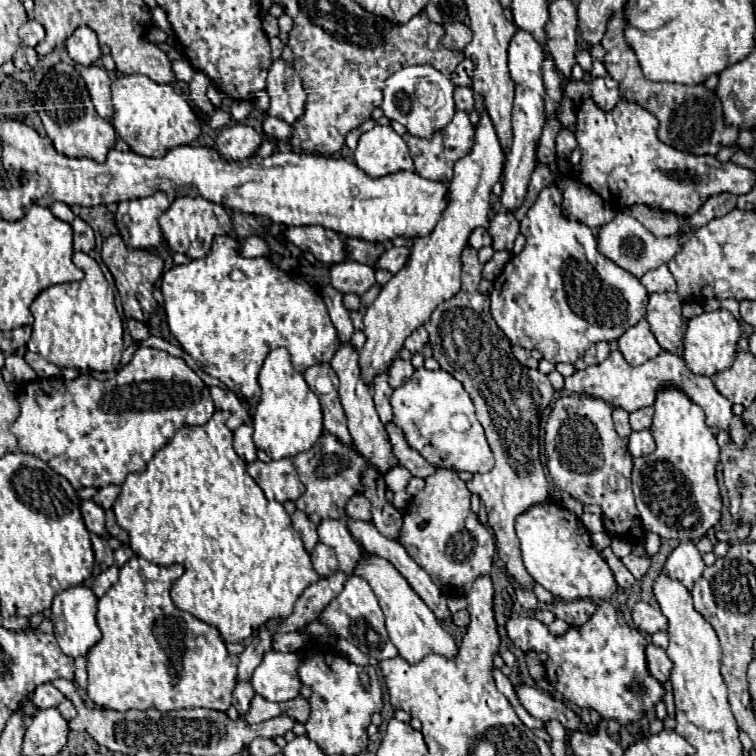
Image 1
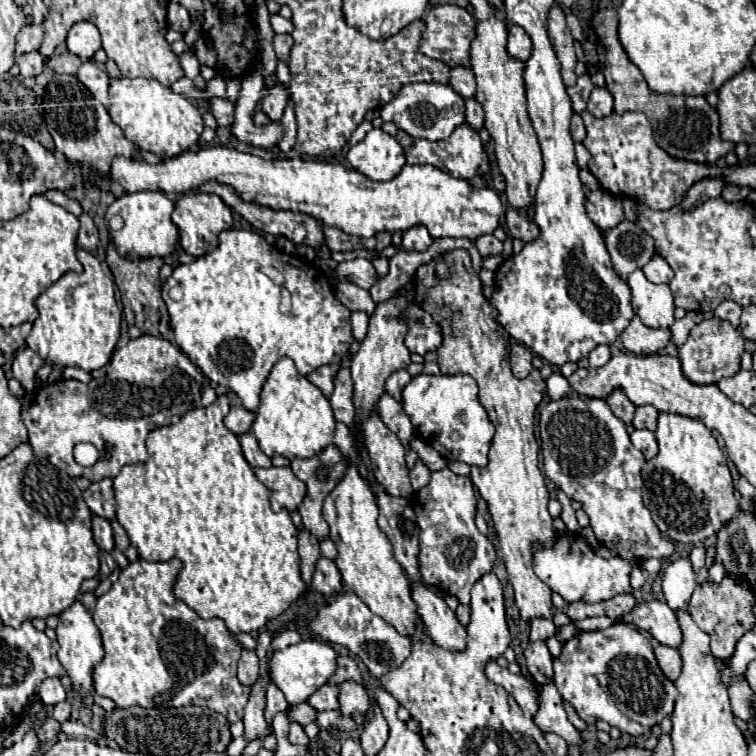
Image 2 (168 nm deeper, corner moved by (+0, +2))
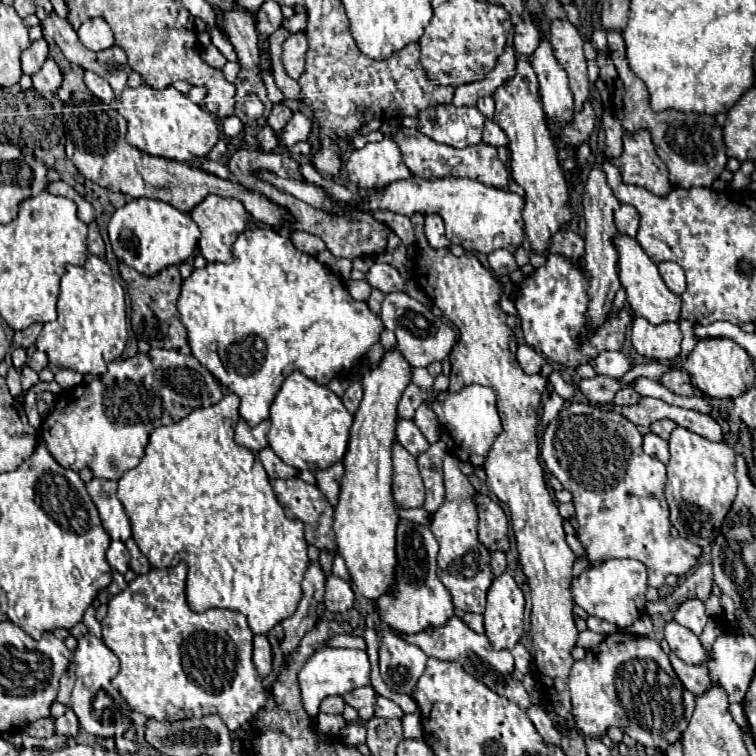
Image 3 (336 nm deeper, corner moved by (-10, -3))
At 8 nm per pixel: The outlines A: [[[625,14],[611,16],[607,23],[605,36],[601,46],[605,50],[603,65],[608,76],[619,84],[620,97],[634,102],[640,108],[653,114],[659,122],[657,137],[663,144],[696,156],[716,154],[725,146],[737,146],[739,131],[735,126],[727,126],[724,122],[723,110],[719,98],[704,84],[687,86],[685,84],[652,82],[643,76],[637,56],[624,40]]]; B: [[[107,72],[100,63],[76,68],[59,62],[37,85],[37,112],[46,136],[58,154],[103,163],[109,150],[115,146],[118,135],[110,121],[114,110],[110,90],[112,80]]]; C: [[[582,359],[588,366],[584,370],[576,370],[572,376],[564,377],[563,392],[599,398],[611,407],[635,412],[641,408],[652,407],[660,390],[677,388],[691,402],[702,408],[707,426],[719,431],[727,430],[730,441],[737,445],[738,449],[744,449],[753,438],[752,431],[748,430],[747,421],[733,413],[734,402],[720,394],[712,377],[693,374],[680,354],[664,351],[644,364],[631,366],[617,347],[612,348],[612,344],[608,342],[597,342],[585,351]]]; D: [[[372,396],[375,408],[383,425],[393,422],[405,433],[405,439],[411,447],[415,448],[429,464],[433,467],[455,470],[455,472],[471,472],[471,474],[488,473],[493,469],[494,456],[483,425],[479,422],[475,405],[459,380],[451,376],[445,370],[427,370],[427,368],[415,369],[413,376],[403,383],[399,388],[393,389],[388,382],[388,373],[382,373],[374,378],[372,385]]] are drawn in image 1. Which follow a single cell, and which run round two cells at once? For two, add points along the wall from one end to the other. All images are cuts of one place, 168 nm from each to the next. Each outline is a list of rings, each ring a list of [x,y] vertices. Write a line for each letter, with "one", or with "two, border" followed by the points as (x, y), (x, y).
A: one
B: two, border (79, 68), (79, 74), (86, 86), (94, 109), (99, 115), (109, 120)
C: two, border (611, 347), (608, 356), (604, 360), (588, 365)
D: two, border (394, 389), (389, 399), (392, 421)

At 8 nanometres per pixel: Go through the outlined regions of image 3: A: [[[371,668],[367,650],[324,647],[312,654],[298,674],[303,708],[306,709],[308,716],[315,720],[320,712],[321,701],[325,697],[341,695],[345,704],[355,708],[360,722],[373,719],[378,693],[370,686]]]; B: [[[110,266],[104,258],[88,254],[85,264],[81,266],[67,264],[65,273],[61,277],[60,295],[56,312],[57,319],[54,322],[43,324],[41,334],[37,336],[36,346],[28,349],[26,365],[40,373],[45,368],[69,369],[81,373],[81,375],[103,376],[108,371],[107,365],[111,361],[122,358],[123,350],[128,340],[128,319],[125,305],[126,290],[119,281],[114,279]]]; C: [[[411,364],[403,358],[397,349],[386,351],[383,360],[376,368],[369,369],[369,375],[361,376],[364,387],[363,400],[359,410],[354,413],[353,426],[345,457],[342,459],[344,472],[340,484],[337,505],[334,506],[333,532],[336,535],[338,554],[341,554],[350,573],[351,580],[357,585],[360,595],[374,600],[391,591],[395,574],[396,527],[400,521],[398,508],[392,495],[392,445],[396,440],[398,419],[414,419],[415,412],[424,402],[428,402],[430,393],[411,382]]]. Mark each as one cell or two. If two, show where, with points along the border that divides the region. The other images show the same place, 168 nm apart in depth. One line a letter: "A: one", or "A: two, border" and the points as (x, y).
A: two, border (369, 686), (358, 686), (345, 692), (342, 696)
B: two, border (34, 347), (46, 354), (49, 366)
C: two, border (410, 381), (402, 390), (398, 400), (396, 407), (396, 416), (398, 418)

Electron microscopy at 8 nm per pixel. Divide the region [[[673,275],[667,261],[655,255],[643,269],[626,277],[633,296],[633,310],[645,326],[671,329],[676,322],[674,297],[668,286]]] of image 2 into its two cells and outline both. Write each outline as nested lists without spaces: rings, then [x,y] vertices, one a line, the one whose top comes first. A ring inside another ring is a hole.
[[[655,255],[642,269],[649,282],[654,284],[670,284],[674,272],[660,255]]]
[[[642,269],[626,277],[631,287],[632,307],[641,322],[649,328],[671,329],[674,317],[674,297],[668,284],[649,282]]]

